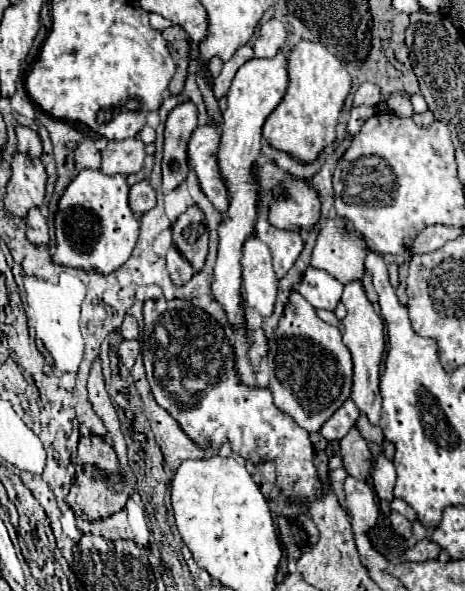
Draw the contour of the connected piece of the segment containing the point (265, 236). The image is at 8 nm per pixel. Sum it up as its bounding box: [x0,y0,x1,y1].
[255,210,303,270]

